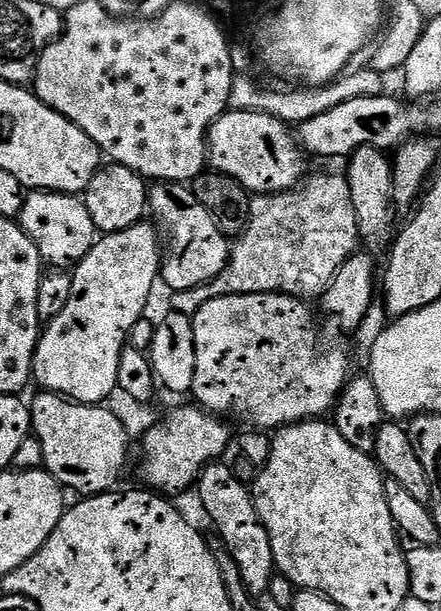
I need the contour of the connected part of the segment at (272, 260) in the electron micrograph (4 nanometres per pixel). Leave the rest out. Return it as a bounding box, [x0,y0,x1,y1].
[168,174,359,317]

